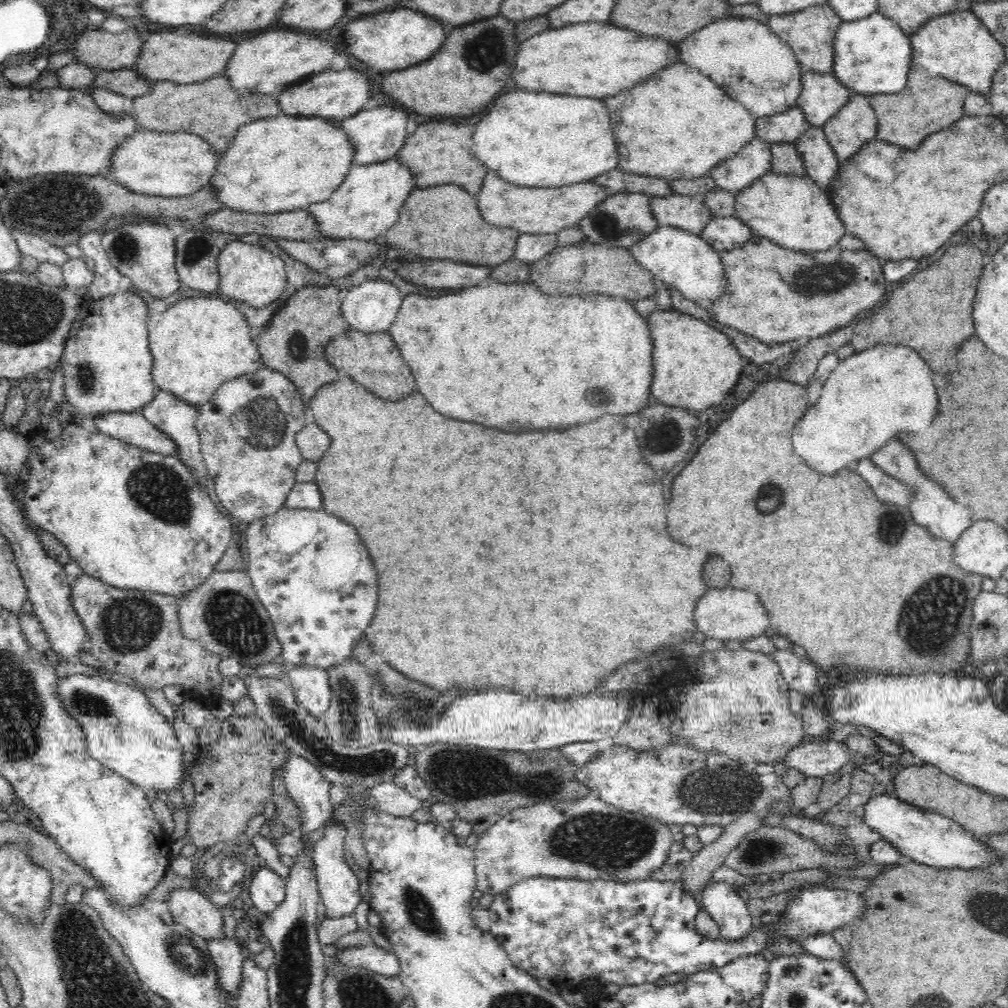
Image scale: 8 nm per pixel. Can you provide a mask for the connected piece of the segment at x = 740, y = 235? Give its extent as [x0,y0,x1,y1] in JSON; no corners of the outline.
[700,215,751,252]

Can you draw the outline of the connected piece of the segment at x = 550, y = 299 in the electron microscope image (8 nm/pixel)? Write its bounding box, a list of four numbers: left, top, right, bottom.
[388,284,652,430]

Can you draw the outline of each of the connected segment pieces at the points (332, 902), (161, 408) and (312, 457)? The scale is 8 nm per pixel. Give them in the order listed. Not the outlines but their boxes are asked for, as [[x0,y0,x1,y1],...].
[[313,818,362,918],[140,389,208,487],[295,412,330,463]]

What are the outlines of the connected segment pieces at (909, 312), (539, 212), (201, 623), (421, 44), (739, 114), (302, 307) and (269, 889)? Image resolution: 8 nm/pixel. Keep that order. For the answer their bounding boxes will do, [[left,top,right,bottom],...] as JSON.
[[851,242,984,372],[476,170,606,234],[177,569,282,671],[344,8,448,70],[604,60,757,179],[255,284,350,408],[249,866,285,914]]

